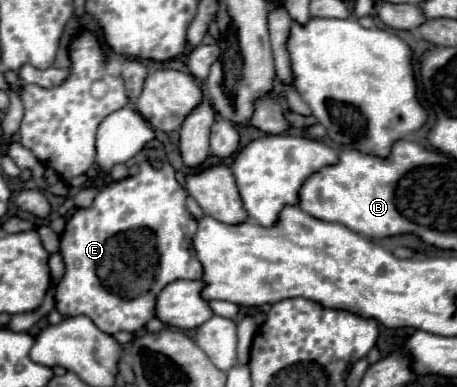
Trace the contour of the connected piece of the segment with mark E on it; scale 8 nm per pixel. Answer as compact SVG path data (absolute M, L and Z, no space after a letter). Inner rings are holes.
M140 163L140 171L134 177L102 185L100 179L94 181L100 187L92 207L76 209L72 219L66 223L60 241L60 253L66 263L66 273L56 289L56 311L68 319L76 315L88 315L102 331L138 331L154 317L154 295L166 287L166 283L178 279L202 279L202 263L190 247L190 235L194 235L196 219L186 209L186 189L176 181L170 163L162 169L154 169L150 163ZM128 231L128 237L114 237Z

